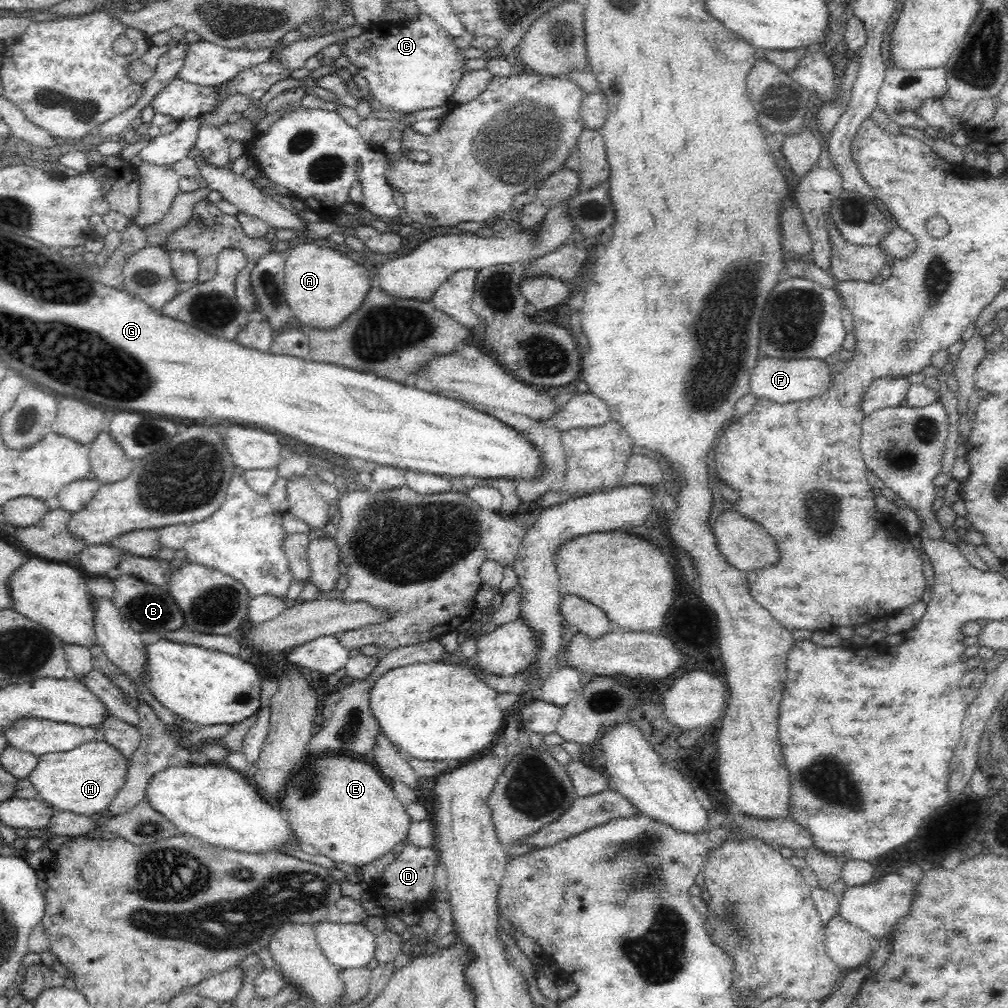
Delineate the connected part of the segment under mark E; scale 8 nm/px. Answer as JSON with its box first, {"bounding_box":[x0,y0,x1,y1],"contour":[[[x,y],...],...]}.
{"bounding_box":[282,756,411,865],"contour":[[[336,756],[328,760],[318,760],[312,764],[314,770],[314,792],[302,794],[300,788],[288,789],[288,796],[284,800],[296,800],[288,802],[285,812],[282,812],[288,821],[289,827],[297,834],[302,841],[312,845],[319,854],[324,854],[333,862],[344,862],[344,864],[360,865],[370,864],[376,858],[393,852],[405,843],[409,833],[411,818],[406,813],[406,808],[394,798],[390,786],[386,784],[383,777],[374,764],[365,763],[347,756]]]}

